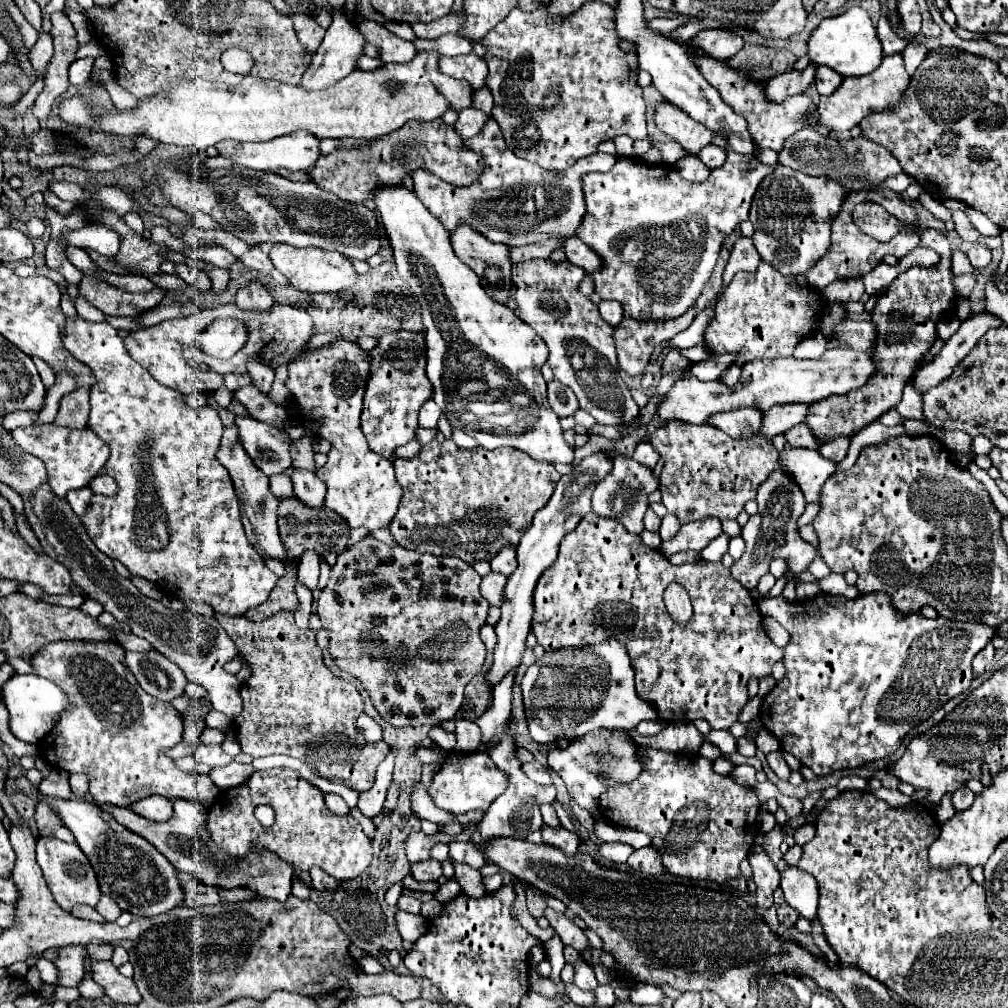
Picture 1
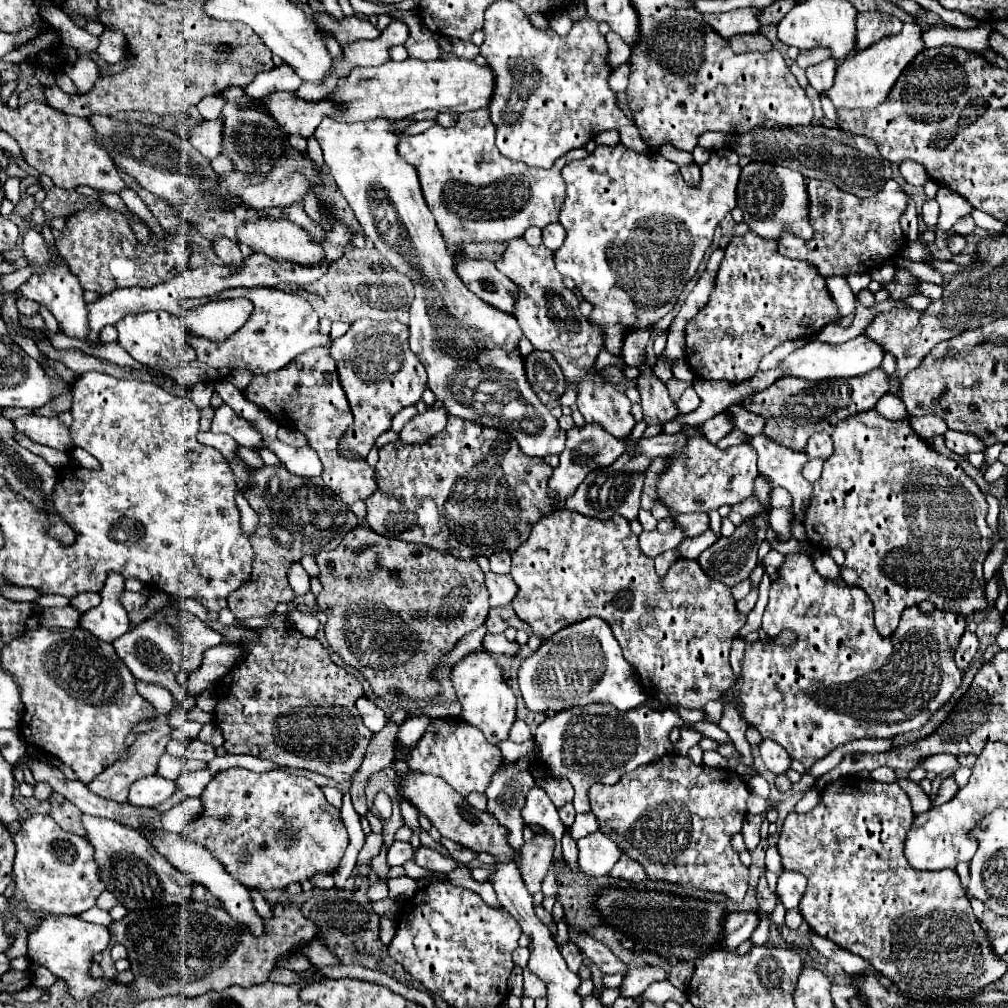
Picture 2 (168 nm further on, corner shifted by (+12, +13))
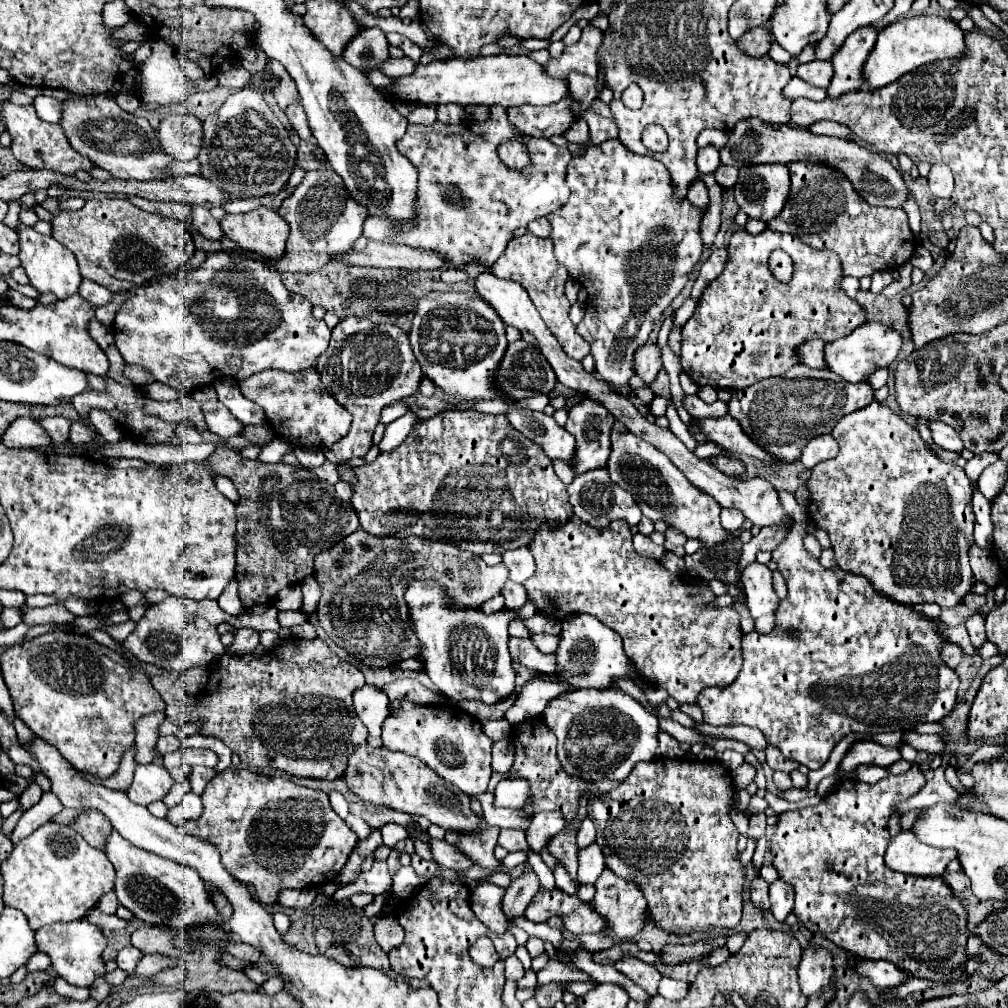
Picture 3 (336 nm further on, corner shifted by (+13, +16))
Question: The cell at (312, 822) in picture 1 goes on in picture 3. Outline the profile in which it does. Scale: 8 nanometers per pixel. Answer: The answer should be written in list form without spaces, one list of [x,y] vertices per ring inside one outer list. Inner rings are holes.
[[[228,768],[210,780],[202,794],[202,804],[202,816],[186,822],[182,826],[184,832],[190,836],[200,836],[202,840],[208,840],[212,846],[216,846],[226,872],[232,878],[252,886],[256,900],[264,906],[276,906],[282,890],[304,890],[334,882],[350,852],[358,844],[358,836],[336,812],[332,812],[324,792],[298,786],[280,776],[264,776],[250,772],[248,768]]]

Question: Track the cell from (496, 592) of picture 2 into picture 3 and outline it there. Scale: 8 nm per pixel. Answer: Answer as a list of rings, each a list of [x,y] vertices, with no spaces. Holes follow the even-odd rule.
[[[508,580],[508,584],[504,586],[502,590],[502,596],[506,598],[506,608],[508,610],[520,610],[526,602],[528,602],[528,594],[526,594],[526,588]]]

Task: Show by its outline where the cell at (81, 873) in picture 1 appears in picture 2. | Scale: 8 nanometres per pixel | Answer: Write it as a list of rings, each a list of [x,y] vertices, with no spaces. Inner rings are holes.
[[[31,815],[13,837],[17,855],[13,863],[13,883],[17,899],[25,901],[35,913],[81,915],[95,905],[95,899],[105,891],[97,877],[93,847],[85,837],[63,831],[47,815]]]

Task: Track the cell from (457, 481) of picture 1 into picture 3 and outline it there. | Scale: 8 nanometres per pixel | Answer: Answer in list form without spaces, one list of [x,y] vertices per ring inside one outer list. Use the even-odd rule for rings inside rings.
[[[448,410],[448,412],[436,414],[436,416],[428,418],[428,420],[416,422],[414,430],[406,436],[406,440],[398,448],[380,454],[370,464],[362,464],[362,466],[354,468],[354,472],[356,472],[356,484],[352,486],[354,494],[352,494],[350,502],[352,502],[352,508],[358,514],[360,526],[368,534],[374,534],[374,536],[396,536],[396,538],[420,536],[420,538],[428,538],[428,540],[454,542],[454,546],[458,546],[462,550],[468,550],[468,552],[474,552],[476,556],[480,556],[484,552],[498,552],[498,554],[502,554],[502,552],[512,550],[512,548],[528,546],[532,542],[532,536],[536,536],[536,528],[540,528],[540,524],[566,524],[574,516],[572,506],[568,504],[566,484],[554,474],[552,460],[548,460],[548,456],[544,456],[544,450],[540,448],[540,444],[532,444],[532,440],[528,440],[528,438],[524,438],[524,434],[516,432],[504,414],[494,416],[494,414],[482,414],[478,410],[464,410],[464,412],[462,410]],[[508,498],[512,500],[510,506],[508,506]],[[508,508],[512,512],[516,512],[516,514],[520,512],[522,518],[508,516],[510,514]]]

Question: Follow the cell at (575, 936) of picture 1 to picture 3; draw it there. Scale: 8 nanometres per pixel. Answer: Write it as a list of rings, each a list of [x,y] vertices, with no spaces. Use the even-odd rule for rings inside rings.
[[[624,958],[624,960],[616,962],[614,968],[620,970],[622,974],[626,974],[628,978],[632,978],[638,986],[642,986],[648,992],[648,996],[658,994],[658,984],[660,984],[662,974],[654,966],[644,964],[640,960],[636,960],[636,958]]]

